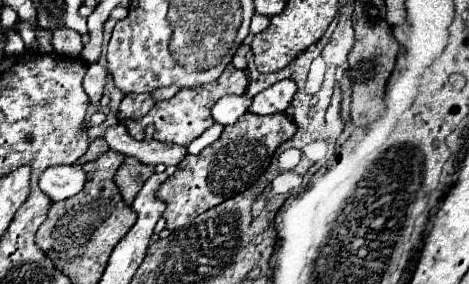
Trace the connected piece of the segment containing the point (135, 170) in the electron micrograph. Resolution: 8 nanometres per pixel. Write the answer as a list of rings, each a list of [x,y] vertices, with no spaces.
[[[125,158],[123,164],[119,166],[117,174],[115,174],[115,184],[119,186],[121,194],[123,194],[123,200],[131,206],[137,192],[141,190],[143,182],[155,172],[153,166],[147,166],[135,158]]]

